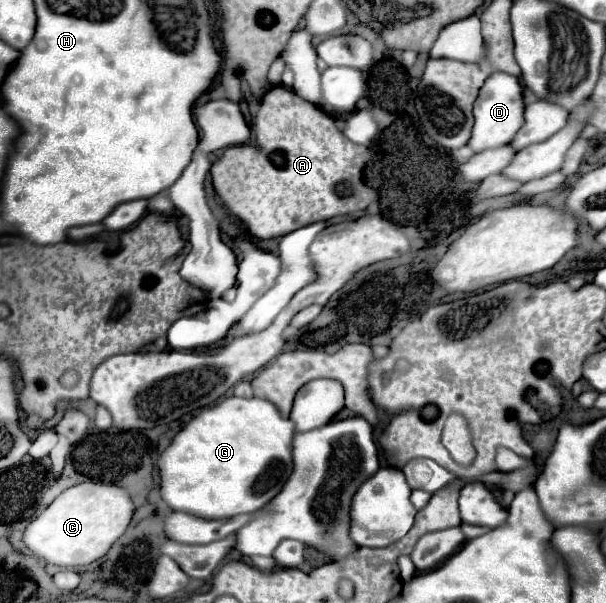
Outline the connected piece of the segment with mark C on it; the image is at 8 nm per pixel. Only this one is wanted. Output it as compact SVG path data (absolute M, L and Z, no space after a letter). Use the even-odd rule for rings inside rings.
M83 482L59 494L25 530L23 542L27 548L47 562L57 566L85 566L103 558L113 542L121 538L131 524L135 504L129 492L115 484Z

